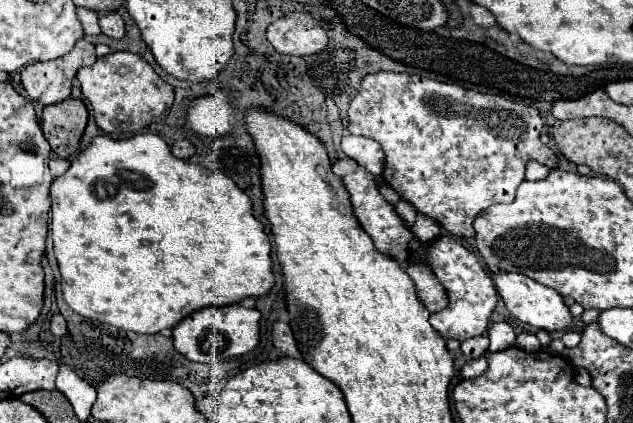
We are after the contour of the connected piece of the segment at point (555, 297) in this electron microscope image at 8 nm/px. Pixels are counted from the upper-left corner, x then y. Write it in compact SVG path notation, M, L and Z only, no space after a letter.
M498 271L498 273L490 273L494 279L494 285L498 289L498 295L504 299L506 309L522 323L528 323L532 327L538 329L546 329L546 331L566 331L568 327L572 327L572 315L568 311L568 307L564 305L562 297L546 287L536 283L534 279L522 277L520 273L506 273L506 271Z

